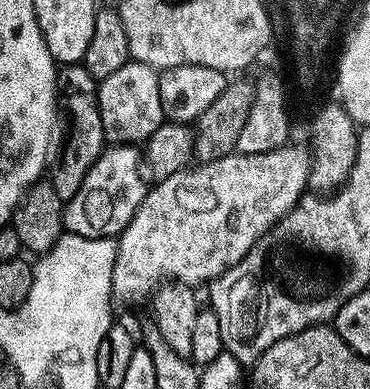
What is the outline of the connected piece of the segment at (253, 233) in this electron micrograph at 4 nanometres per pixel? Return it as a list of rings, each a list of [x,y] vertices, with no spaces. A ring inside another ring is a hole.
[[[285,144],[279,146],[276,150],[270,152],[262,152],[261,154],[241,154],[233,152],[222,156],[213,162],[202,162],[193,165],[191,168],[179,170],[174,176],[169,178],[161,178],[155,183],[156,187],[149,189],[145,193],[142,204],[138,208],[138,212],[134,212],[134,216],[130,220],[130,224],[126,224],[126,228],[118,235],[116,243],[116,263],[114,264],[114,272],[112,273],[112,296],[117,303],[120,302],[140,302],[149,297],[155,291],[156,287],[161,285],[162,280],[175,280],[177,283],[199,287],[199,282],[203,284],[211,283],[213,278],[224,274],[234,264],[238,264],[238,260],[242,260],[242,256],[246,256],[250,252],[250,248],[260,237],[267,234],[276,221],[283,216],[287,210],[292,210],[294,204],[308,190],[308,173],[312,167],[312,160],[307,149],[304,150],[300,146],[292,146],[293,144]]]

